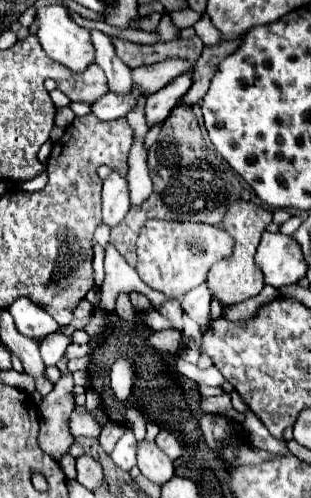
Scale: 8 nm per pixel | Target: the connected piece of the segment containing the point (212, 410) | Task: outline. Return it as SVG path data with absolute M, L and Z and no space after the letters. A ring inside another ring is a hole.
M220 394L220 396L212 396L212 398L204 398L202 400L202 410L206 414L220 414L226 416L234 422L244 422L244 414L236 412L230 404L230 396L228 394Z

